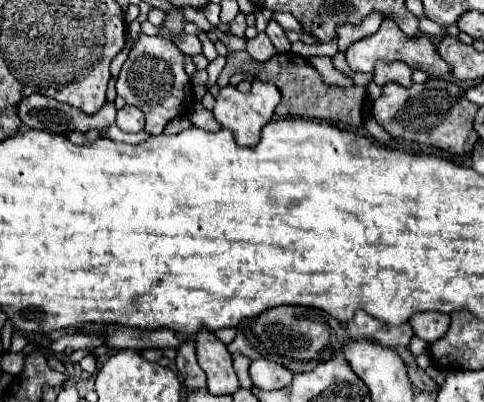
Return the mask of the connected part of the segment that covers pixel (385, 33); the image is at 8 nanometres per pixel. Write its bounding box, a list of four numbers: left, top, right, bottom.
[345,19,451,77]

